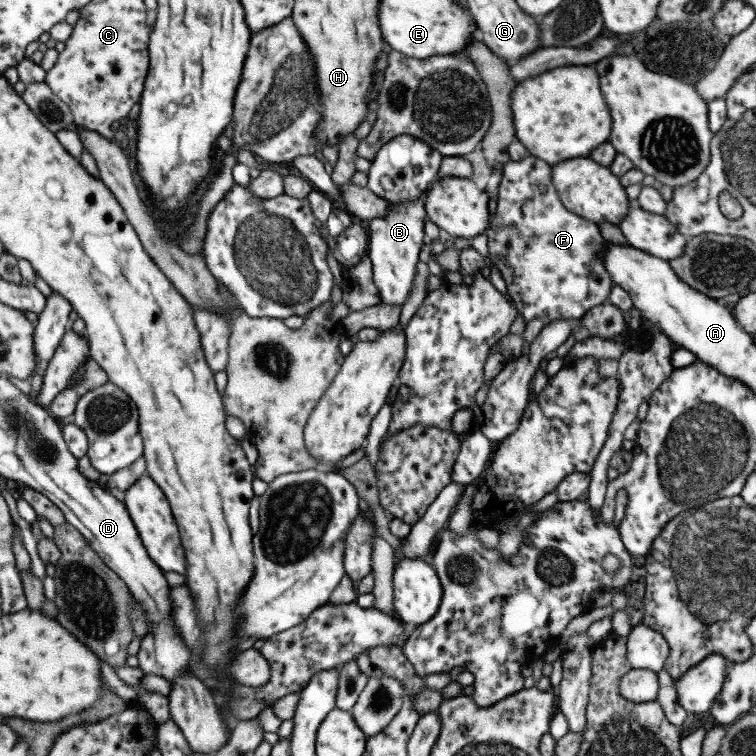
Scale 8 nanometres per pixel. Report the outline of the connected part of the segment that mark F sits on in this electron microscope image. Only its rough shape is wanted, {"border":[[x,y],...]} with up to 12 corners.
{"border":[[503,166],[485,230],[517,314],[580,320],[609,301],[600,226],[551,166]]}

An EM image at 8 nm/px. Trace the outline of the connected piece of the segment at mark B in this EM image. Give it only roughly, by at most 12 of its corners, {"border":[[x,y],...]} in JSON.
{"border":[[428,190],[366,222],[380,303],[402,308],[425,240]]}

